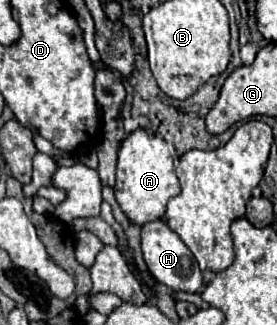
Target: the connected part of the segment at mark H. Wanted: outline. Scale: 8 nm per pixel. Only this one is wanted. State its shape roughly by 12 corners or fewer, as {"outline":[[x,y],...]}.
{"outline":[[162,221],[142,227],[152,277],[172,291],[198,293],[202,273]]}

